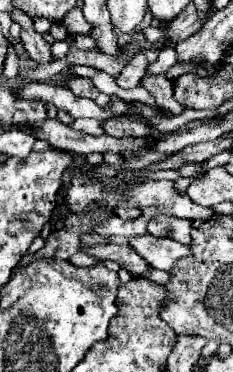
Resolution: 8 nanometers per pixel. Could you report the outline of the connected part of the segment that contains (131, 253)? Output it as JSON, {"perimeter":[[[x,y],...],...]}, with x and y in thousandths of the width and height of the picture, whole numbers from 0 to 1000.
{"perimeter":[[[438,656],[386,672],[395,688],[429,694],[429,699],[498,699],[524,720],[541,720],[558,737],[618,737],[644,726],[644,710],[558,661],[515,661],[515,656]]]}

